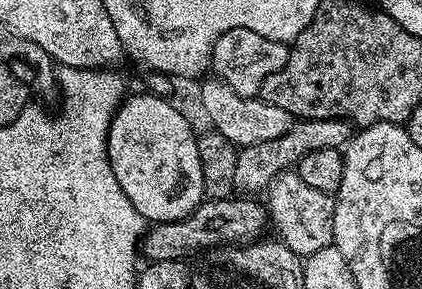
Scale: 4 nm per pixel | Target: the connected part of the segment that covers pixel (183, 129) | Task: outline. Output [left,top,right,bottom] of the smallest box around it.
[108,93,205,224]

